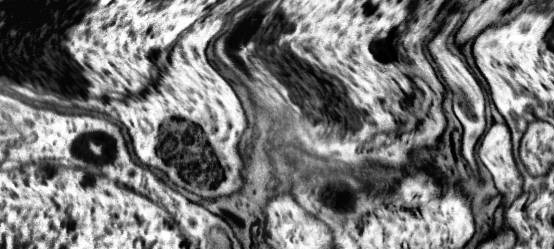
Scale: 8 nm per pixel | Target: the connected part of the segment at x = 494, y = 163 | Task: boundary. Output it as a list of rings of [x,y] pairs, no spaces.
[[[492,124],[492,128],[484,134],[478,150],[478,160],[492,174],[496,188],[504,196],[504,206],[510,206],[510,202],[522,190],[522,178],[512,158],[510,130],[506,124]]]

